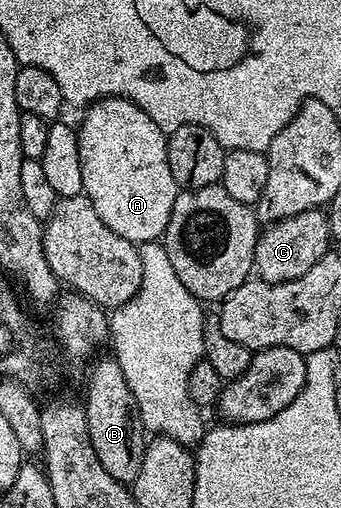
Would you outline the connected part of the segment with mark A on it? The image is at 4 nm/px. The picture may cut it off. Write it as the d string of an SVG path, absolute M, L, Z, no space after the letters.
M102 97L85 106L83 113L76 132L84 196L116 235L135 243L159 240L180 192L172 179L172 167L168 167L167 134L127 97Z

